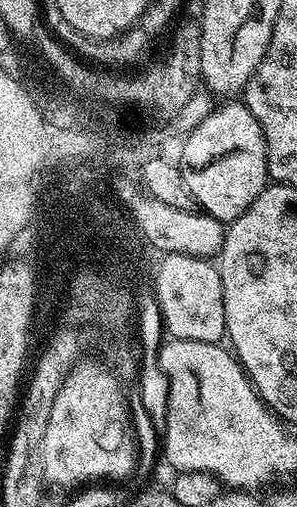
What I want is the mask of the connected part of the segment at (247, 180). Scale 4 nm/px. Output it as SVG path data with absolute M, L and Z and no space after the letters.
M228 100L225 106L217 105L206 116L204 120L183 141L181 147L181 158L179 167L185 175L200 174L204 182L212 178L212 190L195 191L194 198L197 203L201 202L203 209L210 217L214 217L223 224L231 224L246 208L251 204L252 199L256 198L264 191L265 186L269 185L268 177L268 157L266 156L266 140L258 120L250 112L250 108L243 101Z

